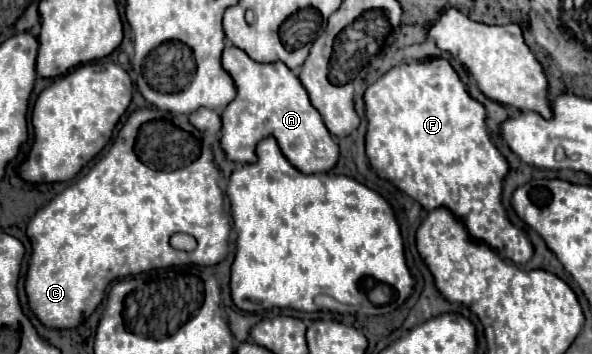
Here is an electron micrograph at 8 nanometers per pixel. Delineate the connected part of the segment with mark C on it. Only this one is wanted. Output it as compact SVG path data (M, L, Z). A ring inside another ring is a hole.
M148 108L130 114L126 124L120 128L116 142L90 168L90 172L78 178L74 184L70 184L56 198L52 198L28 222L26 236L30 238L32 244L32 256L24 288L32 314L46 328L70 330L88 320L88 316L102 302L106 286L118 278L136 276L164 266L178 266L178 264L214 266L216 262L220 262L220 258L226 254L230 216L224 212L222 190L218 188L218 176L220 172L212 162L210 146L192 136L188 130L180 128L174 122L172 114ZM176 232L194 236L198 242L196 250L194 252L172 250L168 238Z

